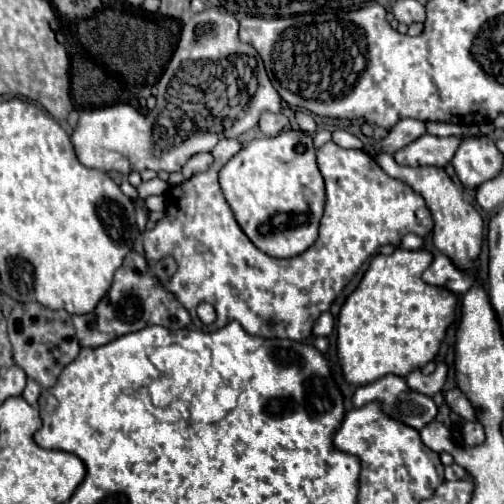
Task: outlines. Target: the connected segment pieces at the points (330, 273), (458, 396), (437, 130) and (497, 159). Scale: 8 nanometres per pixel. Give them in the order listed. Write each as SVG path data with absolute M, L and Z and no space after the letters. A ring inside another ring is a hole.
M223 138L213 148L215 162L209 170L191 176L189 180L169 186L165 192L165 218L155 224L153 230L143 232L143 248L147 254L149 266L153 266L163 256L173 256L179 264L177 274L165 282L165 288L175 294L175 298L187 308L191 314L193 324L203 332L213 332L229 324L229 320L237 320L243 324L243 328L261 338L289 338L307 342L313 338L313 324L315 320L331 308L335 298L341 294L341 290L349 284L349 280L355 276L355 272L361 268L361 264L371 258L379 246L393 244L399 246L401 238L409 232L427 236L433 230L433 218L419 194L415 194L405 182L395 180L387 176L373 156L369 156L363 150L347 150L337 146L335 142L327 142L317 150L317 164L325 178L325 190L327 190L327 204L325 214L319 226L319 238L317 242L305 250L299 256L279 260L273 256L267 256L261 252L241 230L237 224L223 192L217 182L217 172L243 148L239 138ZM199 302L213 304L217 312L217 320L211 326L205 326L199 322L195 308Z
M453 388L453 390L445 392L445 402L447 402L449 408L451 408L455 414L459 414L463 420L469 420L469 422L477 420L477 410L475 410L475 406L469 402L469 398L467 398L459 388Z
M427 122L427 132L433 136L451 136L467 134L467 126L459 126L459 124L451 124L445 122Z
M489 136L465 138L453 158L453 168L467 188L479 188L503 168L503 154Z

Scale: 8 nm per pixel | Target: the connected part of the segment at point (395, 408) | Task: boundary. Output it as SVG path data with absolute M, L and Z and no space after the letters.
M395 374L383 376L371 384L359 386L357 392L353 394L355 408L369 404L373 400L379 400L383 404L383 410L389 418L395 418L417 430L425 428L439 414L439 408L431 396L411 390L407 386L407 380Z

